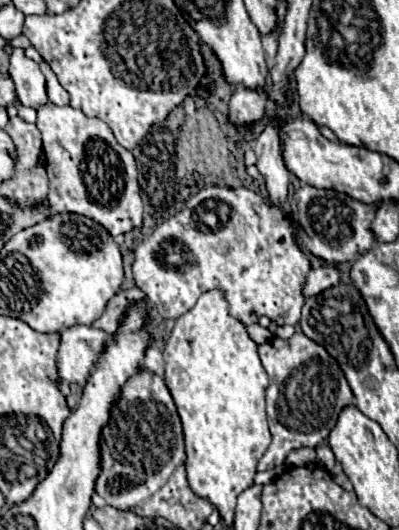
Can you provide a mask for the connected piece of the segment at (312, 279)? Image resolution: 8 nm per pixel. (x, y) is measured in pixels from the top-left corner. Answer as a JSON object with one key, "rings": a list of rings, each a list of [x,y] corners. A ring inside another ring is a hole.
{"rings":[[[324,266],[324,268],[318,268],[318,270],[310,270],[306,274],[306,282],[304,282],[302,294],[304,294],[304,298],[318,296],[324,290],[336,286],[338,280],[340,280],[340,272],[338,272],[336,266]]]}

